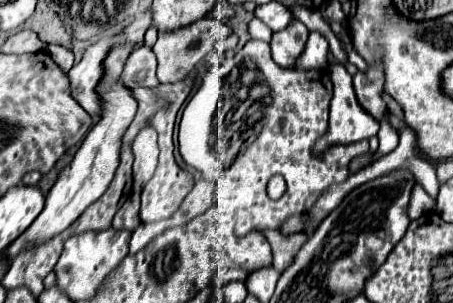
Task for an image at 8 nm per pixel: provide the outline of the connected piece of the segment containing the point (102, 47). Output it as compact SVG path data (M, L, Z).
M118 35L110 37L110 39L102 39L90 47L86 47L80 63L76 63L66 75L70 81L70 89L72 89L72 97L80 103L80 107L94 119L98 121L100 111L102 111L102 103L100 97L96 93L96 85L100 81L102 75L102 61L108 55L108 49L120 43Z

